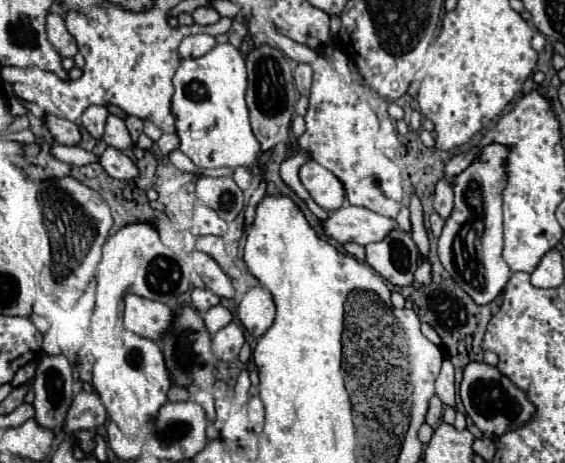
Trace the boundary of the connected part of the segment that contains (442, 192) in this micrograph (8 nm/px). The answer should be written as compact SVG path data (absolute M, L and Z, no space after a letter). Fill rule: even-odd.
M440 180L436 184L436 194L434 194L434 210L446 220L452 212L452 200L454 200L454 192L450 188L450 184L446 180Z

